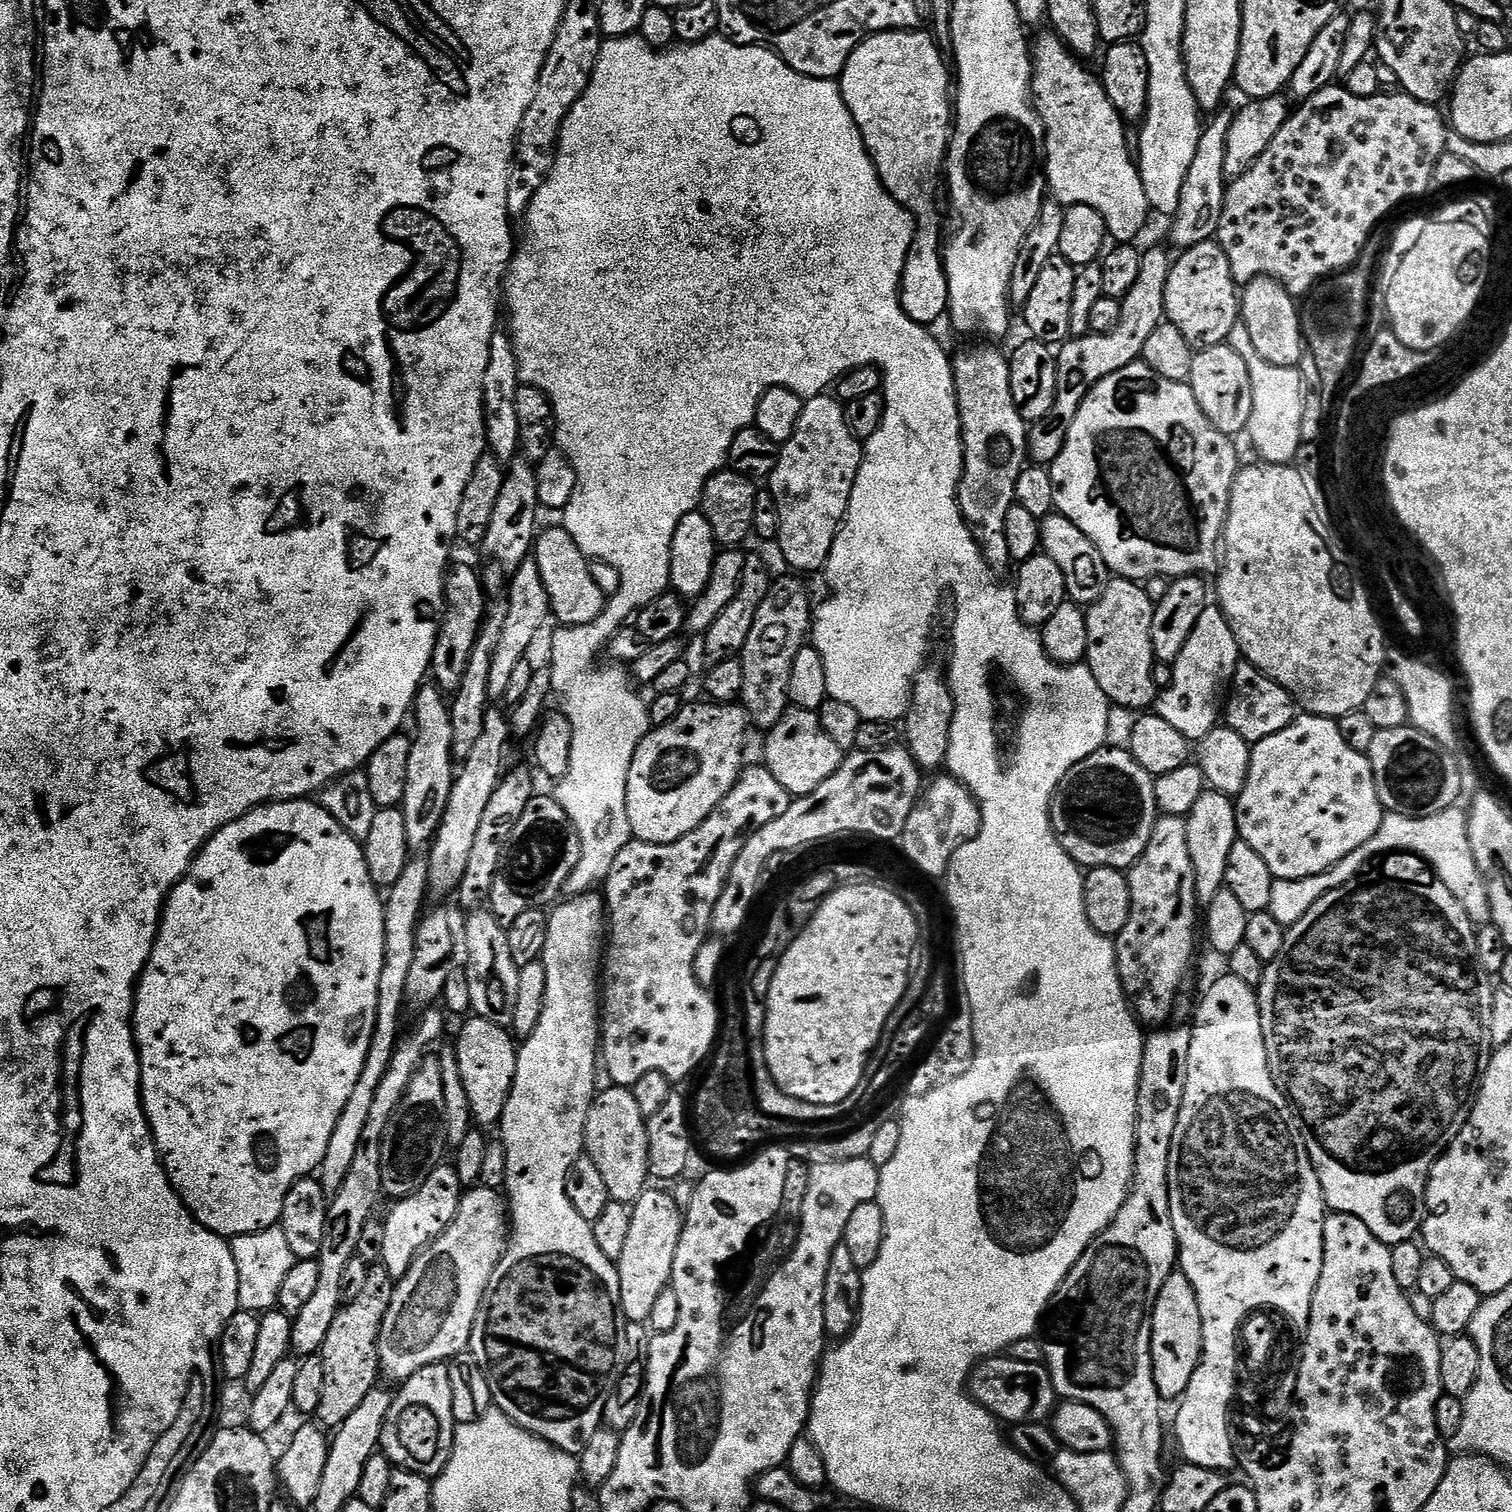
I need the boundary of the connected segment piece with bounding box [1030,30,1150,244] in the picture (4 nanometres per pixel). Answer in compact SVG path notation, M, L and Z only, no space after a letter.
M1045 30L1030 48L1032 54L1032 98L1044 123L1044 175L1051 199L1059 204L1090 206L1102 214L1108 235L1116 244L1139 241L1140 231L1148 224L1150 205L1137 161L1128 153L1125 121L1120 119L1114 102L1106 94L1101 77L1088 68L1055 32Z

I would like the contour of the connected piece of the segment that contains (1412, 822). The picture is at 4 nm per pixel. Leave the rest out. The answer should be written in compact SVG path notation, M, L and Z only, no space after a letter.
M1453 806L1442 810L1438 814L1434 814L1430 818L1410 818L1402 814L1394 814L1393 812L1385 815L1384 821L1378 826L1378 830L1374 834L1374 838L1370 838L1370 842L1362 842L1362 846L1358 846L1358 850L1354 850L1354 854L1346 854L1346 858L1342 858L1342 862L1338 862L1334 866L1330 866L1330 870L1326 870L1322 874L1314 874L1314 878L1298 878L1297 880L1273 880L1272 889L1270 890L1270 906L1267 912L1274 916L1285 930L1297 924L1302 917L1310 910L1310 906L1314 906L1314 902L1318 902L1318 898L1326 898L1326 894L1330 894L1330 890L1338 890L1338 886L1346 886L1346 882L1355 880L1357 876L1365 871L1364 868L1372 859L1383 857L1385 854L1394 852L1407 852L1413 857L1425 856L1432 863L1431 871L1446 886L1446 890L1450 890L1450 894L1454 894L1454 898L1458 898L1458 902L1462 906L1462 910L1466 910L1466 914L1472 919L1473 925L1483 926L1492 918L1492 911L1488 905L1488 895L1486 894L1486 886L1484 880L1480 876L1478 866L1474 862L1474 854L1470 850L1470 838L1468 837L1468 818L1465 809L1460 806Z

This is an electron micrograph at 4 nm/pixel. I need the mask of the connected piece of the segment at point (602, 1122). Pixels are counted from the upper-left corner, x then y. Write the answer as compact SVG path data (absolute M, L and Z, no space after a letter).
M613 1086L605 1092L597 1092L586 1114L584 1152L602 1173L609 1200L631 1206L649 1187L648 1121L642 1110L638 1110L638 1101L631 1088Z

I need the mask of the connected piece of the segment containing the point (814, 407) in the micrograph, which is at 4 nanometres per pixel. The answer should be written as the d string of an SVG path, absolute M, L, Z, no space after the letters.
M835 395L807 397L798 426L787 442L779 445L777 465L766 480L767 491L778 506L780 552L797 573L821 571L827 565L864 460L862 441L850 430L844 410Z

